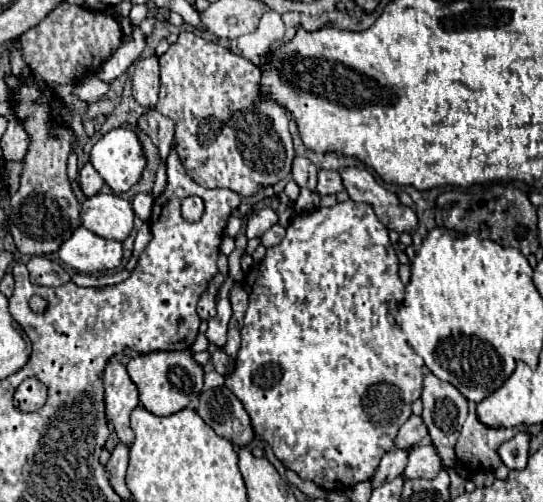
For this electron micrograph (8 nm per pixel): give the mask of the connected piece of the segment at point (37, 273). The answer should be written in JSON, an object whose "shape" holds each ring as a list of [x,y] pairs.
{"shape":[[[31,257],[25,267],[29,269],[31,283],[35,283],[35,285],[57,287],[57,285],[71,281],[69,273],[63,271],[63,267],[59,263],[53,263],[47,257]]]}

